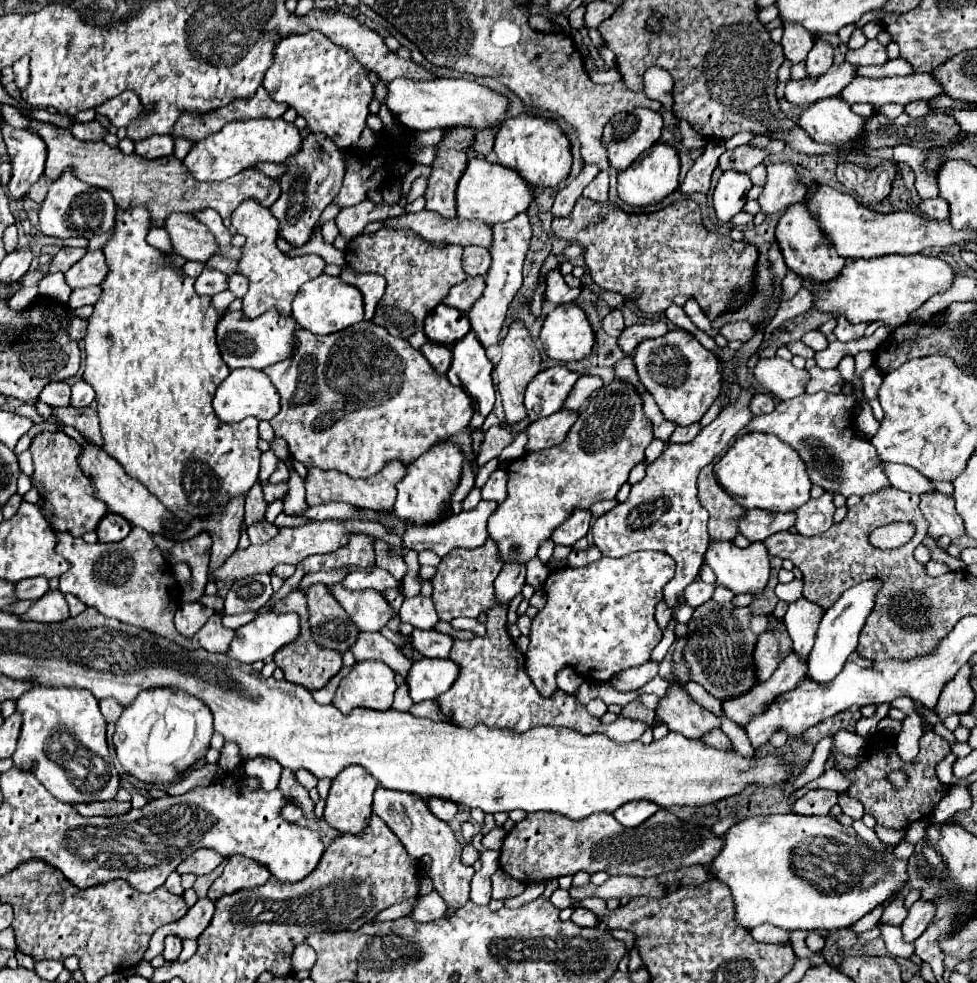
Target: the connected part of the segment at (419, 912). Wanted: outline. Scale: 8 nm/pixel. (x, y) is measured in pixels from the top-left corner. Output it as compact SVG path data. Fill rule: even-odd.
M431 892L427 896L419 896L419 904L413 908L411 912L411 918L415 918L417 922L433 922L433 920L439 920L447 914L447 902Z

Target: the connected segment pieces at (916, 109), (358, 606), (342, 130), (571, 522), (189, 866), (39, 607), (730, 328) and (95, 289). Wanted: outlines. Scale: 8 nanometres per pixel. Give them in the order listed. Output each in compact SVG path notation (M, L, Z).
M923 100L911 102L911 104L905 106L905 112L907 112L909 116L927 116L931 110L933 110L933 106L931 106L929 102L923 102Z
M329 584L327 590L345 608L355 626L359 626L359 630L377 632L395 616L393 608L375 590L349 592L343 588L343 584Z
M319 32L281 38L273 64L265 74L263 88L275 102L295 108L297 114L307 120L311 132L327 134L345 150L357 146L369 116L367 106L373 100L373 84L367 78L367 70L349 50L329 42L329 38Z
M575 510L559 528L553 530L551 540L555 544L573 546L579 538L583 538L587 534L589 522L591 522L591 512L589 510Z
M197 850L191 858L187 858L187 862L181 862L177 872L179 874L185 874L185 872L193 872L195 876L205 876L209 872L213 872L219 864L223 864L225 856L221 856L219 852L215 850Z
M51 590L43 598L33 602L33 606L25 614L21 614L21 618L27 622L43 622L43 624L63 622L69 618L65 596L59 590Z
M735 322L735 324L727 324L721 328L721 334L727 340L739 340L739 342L747 342L755 332L757 328L751 326L749 322Z
M87 286L87 288L75 288L69 296L69 302L67 306L69 308L79 308L83 304L95 304L97 298L101 294L101 288L99 286Z

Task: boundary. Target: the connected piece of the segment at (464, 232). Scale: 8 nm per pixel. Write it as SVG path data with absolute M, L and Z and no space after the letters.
M421 210L415 214L403 214L391 220L385 220L389 228L409 228L419 234L423 240L439 240L447 244L459 246L483 246L491 248L493 230L491 224L481 220L459 220L459 218L443 218L441 214Z

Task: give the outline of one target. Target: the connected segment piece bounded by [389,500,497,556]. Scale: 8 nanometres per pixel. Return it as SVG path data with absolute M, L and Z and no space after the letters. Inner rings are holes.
M481 500L471 512L461 512L457 516L451 516L451 518L443 518L439 522L433 522L433 524L427 524L427 526L417 526L417 524L409 524L405 534L401 536L403 540L403 546L401 548L389 548L391 552L403 556L407 550L415 550L415 552L423 552L423 550L431 550L435 552L437 556L445 556L449 554L453 548L477 548L477 546L483 546L483 542L489 538L487 534L487 520L489 516L495 512L497 504L495 502L485 502Z

